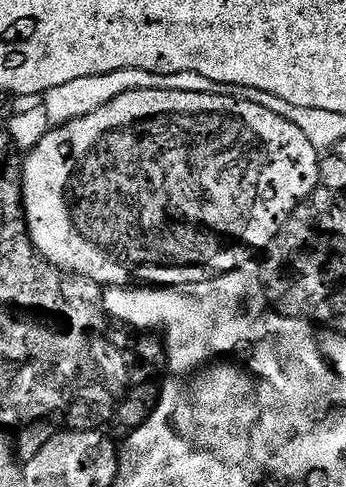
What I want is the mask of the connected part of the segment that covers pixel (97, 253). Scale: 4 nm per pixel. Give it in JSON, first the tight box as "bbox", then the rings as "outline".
{"bbox":[22,87,321,289],"outline":[[[142,87],[138,91],[122,93],[122,97],[114,97],[114,101],[106,101],[102,109],[86,113],[86,117],[53,126],[36,147],[27,152],[22,184],[24,226],[28,232],[28,241],[36,248],[36,252],[61,273],[88,278],[105,288],[124,289],[132,284],[184,289],[237,270],[251,247],[267,247],[292,210],[321,186],[321,158],[321,152],[310,145],[310,137],[306,137],[298,125],[286,121],[286,117],[278,117],[278,113],[270,113],[270,109],[262,109],[262,105],[225,95]]]}

